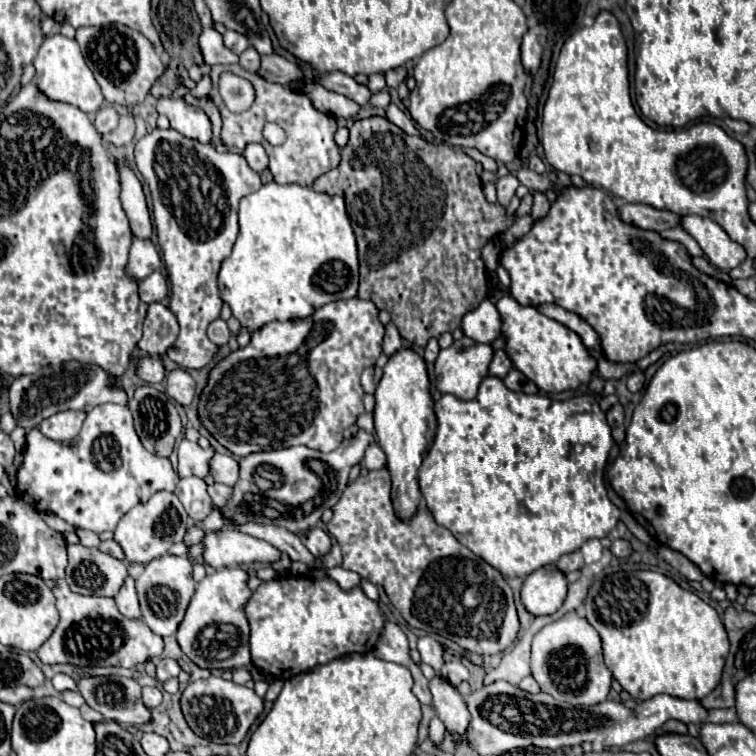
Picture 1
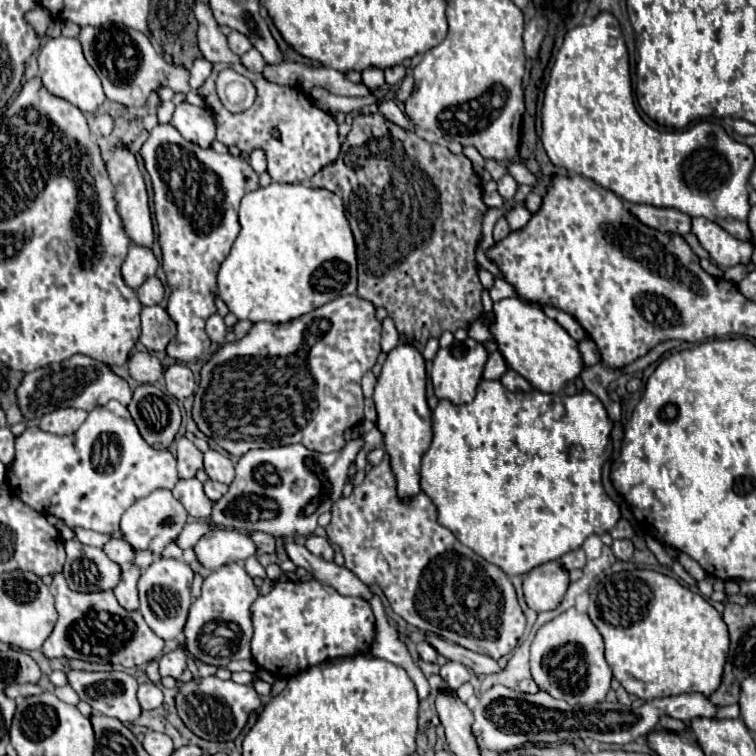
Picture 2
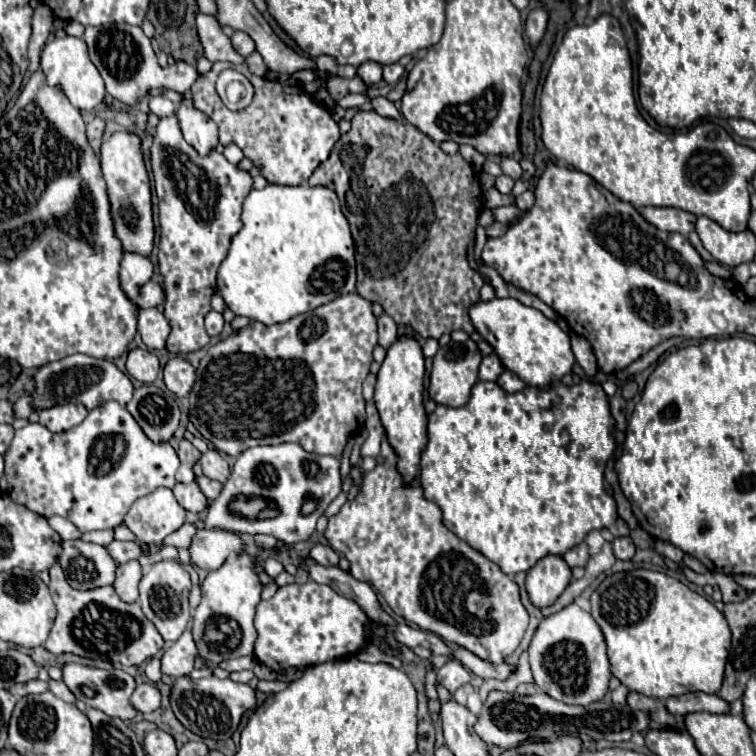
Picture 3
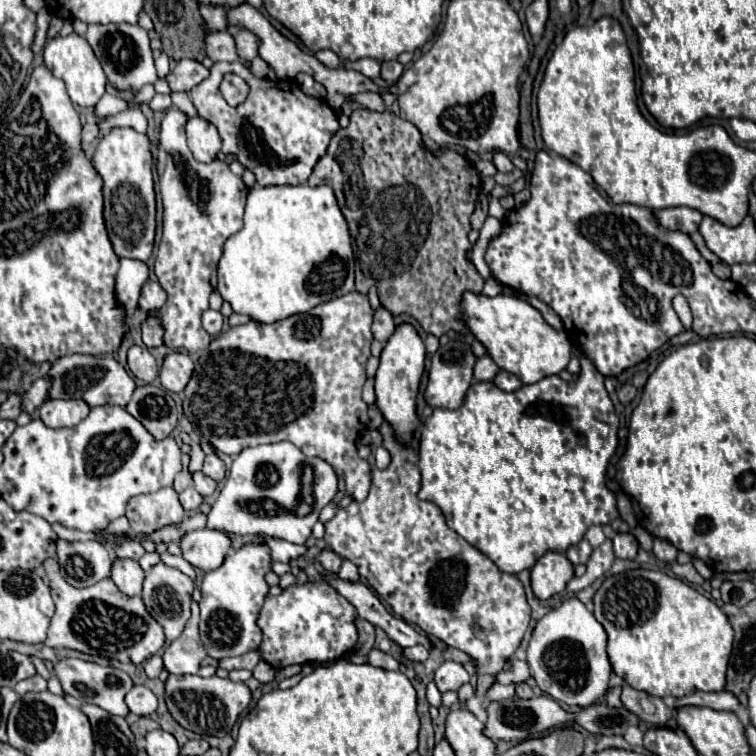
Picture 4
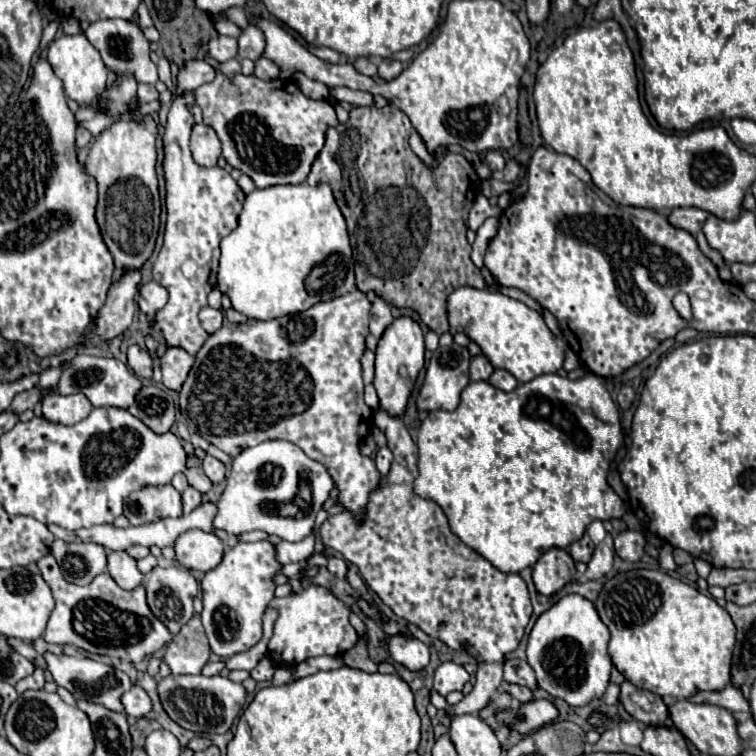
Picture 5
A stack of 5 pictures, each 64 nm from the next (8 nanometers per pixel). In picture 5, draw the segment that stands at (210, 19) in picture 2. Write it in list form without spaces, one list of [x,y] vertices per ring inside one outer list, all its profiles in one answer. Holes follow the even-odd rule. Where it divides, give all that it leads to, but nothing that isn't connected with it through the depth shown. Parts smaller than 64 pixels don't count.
[[[218,36],[218,38],[212,38],[208,46],[210,46],[210,56],[218,62],[224,62],[224,60],[238,56],[238,40],[236,38]]]

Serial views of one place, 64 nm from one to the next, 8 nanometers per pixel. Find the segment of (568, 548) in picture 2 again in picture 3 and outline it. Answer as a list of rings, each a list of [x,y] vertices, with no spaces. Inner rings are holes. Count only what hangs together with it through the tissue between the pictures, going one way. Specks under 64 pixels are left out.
[[[572,338],[574,342],[574,356],[576,356],[576,362],[584,368],[586,372],[586,378],[580,380],[580,384],[572,384],[572,386],[564,386],[562,382],[554,382],[548,390],[542,390],[542,388],[534,388],[534,386],[528,386],[520,392],[514,392],[514,394],[508,394],[504,392],[496,382],[476,382],[474,388],[472,388],[472,394],[470,394],[470,400],[468,404],[460,406],[460,408],[448,408],[448,406],[436,406],[436,410],[428,416],[428,428],[426,428],[426,434],[428,434],[428,442],[426,442],[426,448],[422,452],[422,458],[420,458],[420,468],[422,468],[422,474],[420,474],[420,480],[422,480],[422,490],[424,490],[424,498],[426,500],[432,500],[440,506],[442,514],[444,514],[444,526],[448,530],[452,530],[456,536],[460,536],[464,542],[468,542],[474,550],[482,552],[488,560],[492,560],[494,564],[500,566],[500,570],[504,574],[518,574],[518,572],[528,572],[540,558],[544,558],[546,554],[558,554],[562,556],[564,552],[568,552],[570,548],[578,546],[586,534],[590,530],[602,530],[602,528],[608,528],[616,522],[618,518],[618,512],[616,512],[616,502],[614,498],[604,490],[604,468],[606,468],[606,462],[608,458],[612,456],[614,452],[614,426],[616,426],[616,420],[612,418],[610,414],[610,404],[608,404],[608,396],[606,392],[602,390],[600,384],[592,382],[596,372],[598,372],[598,364],[596,364],[596,358],[594,358],[594,352],[590,348],[590,344],[584,340],[584,338]]]

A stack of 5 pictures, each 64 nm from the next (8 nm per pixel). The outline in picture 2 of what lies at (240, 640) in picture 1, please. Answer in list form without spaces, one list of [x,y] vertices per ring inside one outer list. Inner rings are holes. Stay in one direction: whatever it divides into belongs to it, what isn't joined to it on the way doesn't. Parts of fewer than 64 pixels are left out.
[[[232,562],[214,570],[202,582],[202,594],[190,606],[188,622],[184,626],[184,638],[190,654],[196,660],[202,660],[212,666],[226,666],[230,660],[252,658],[250,640],[252,640],[252,616],[250,606],[258,596],[254,580],[244,570],[244,564]]]

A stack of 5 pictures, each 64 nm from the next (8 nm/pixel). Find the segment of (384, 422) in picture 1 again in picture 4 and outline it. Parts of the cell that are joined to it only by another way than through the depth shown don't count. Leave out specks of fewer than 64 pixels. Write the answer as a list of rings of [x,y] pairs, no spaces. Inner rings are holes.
[[[400,324],[394,328],[392,336],[386,340],[380,354],[380,366],[376,372],[376,406],[382,416],[392,424],[394,434],[408,446],[418,446],[414,432],[420,424],[416,416],[416,394],[420,386],[420,376],[424,372],[424,342],[412,324]]]

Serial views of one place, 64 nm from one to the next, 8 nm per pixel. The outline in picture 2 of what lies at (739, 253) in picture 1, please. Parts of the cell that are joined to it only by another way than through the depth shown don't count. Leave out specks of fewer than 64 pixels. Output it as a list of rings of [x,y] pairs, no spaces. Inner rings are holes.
[[[694,218],[692,232],[698,236],[700,244],[708,250],[710,258],[722,268],[736,264],[748,264],[754,252],[752,240],[738,240],[708,218]]]

